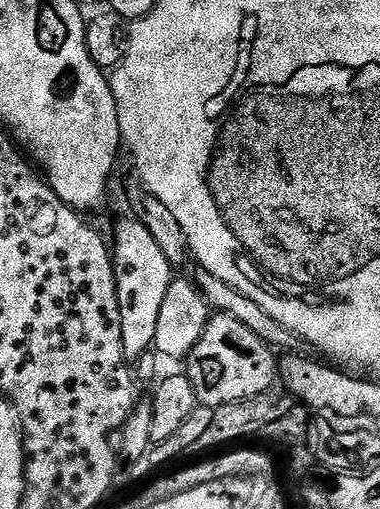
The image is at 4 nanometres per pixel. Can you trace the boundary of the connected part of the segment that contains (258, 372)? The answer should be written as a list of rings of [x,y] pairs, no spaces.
[[[215,313],[210,318],[193,351],[185,358],[185,375],[197,391],[200,406],[216,410],[220,405],[244,401],[258,393],[266,393],[277,381],[277,353],[261,340],[245,323],[237,323],[233,315]]]

